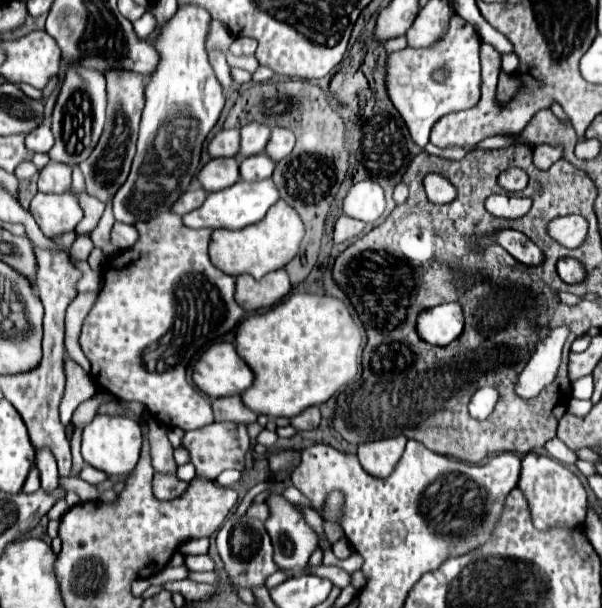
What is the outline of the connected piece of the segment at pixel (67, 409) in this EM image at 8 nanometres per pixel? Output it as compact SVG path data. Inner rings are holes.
M66 357L64 371L66 371L66 377L68 377L68 385L66 385L62 403L60 403L60 421L64 425L68 425L70 419L72 419L74 409L82 401L90 399L96 393L96 385L92 383L90 375L76 361L72 361L70 357Z

